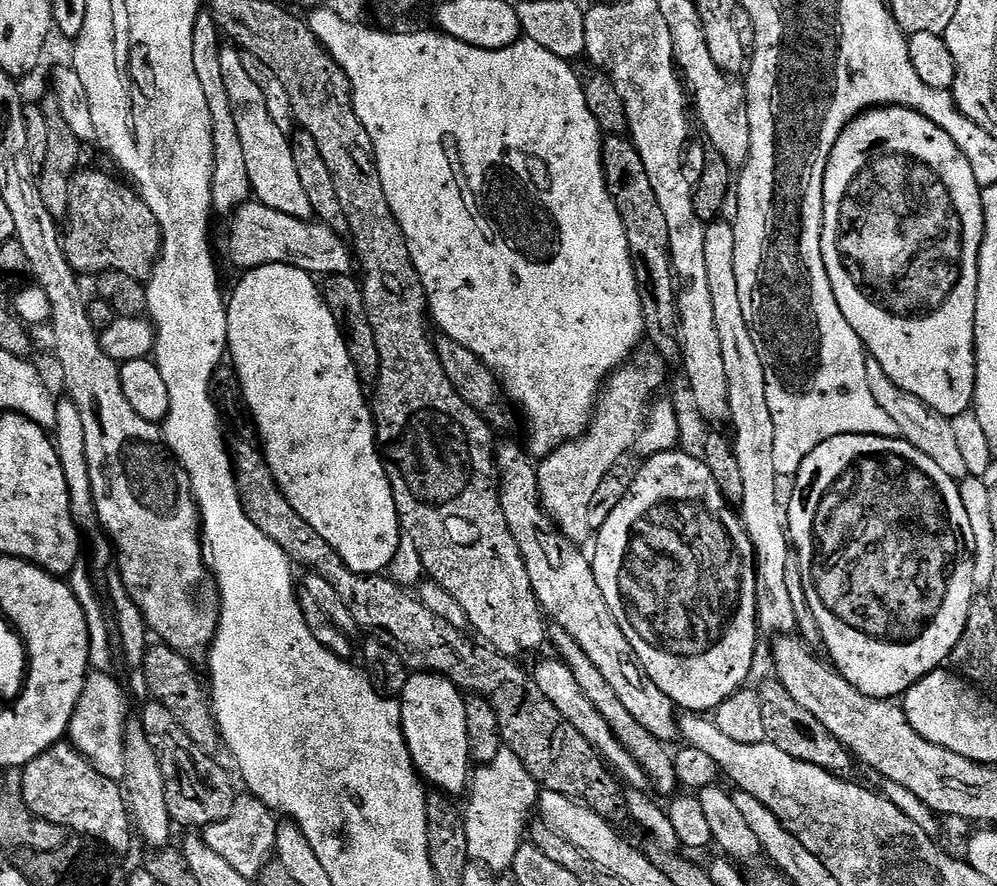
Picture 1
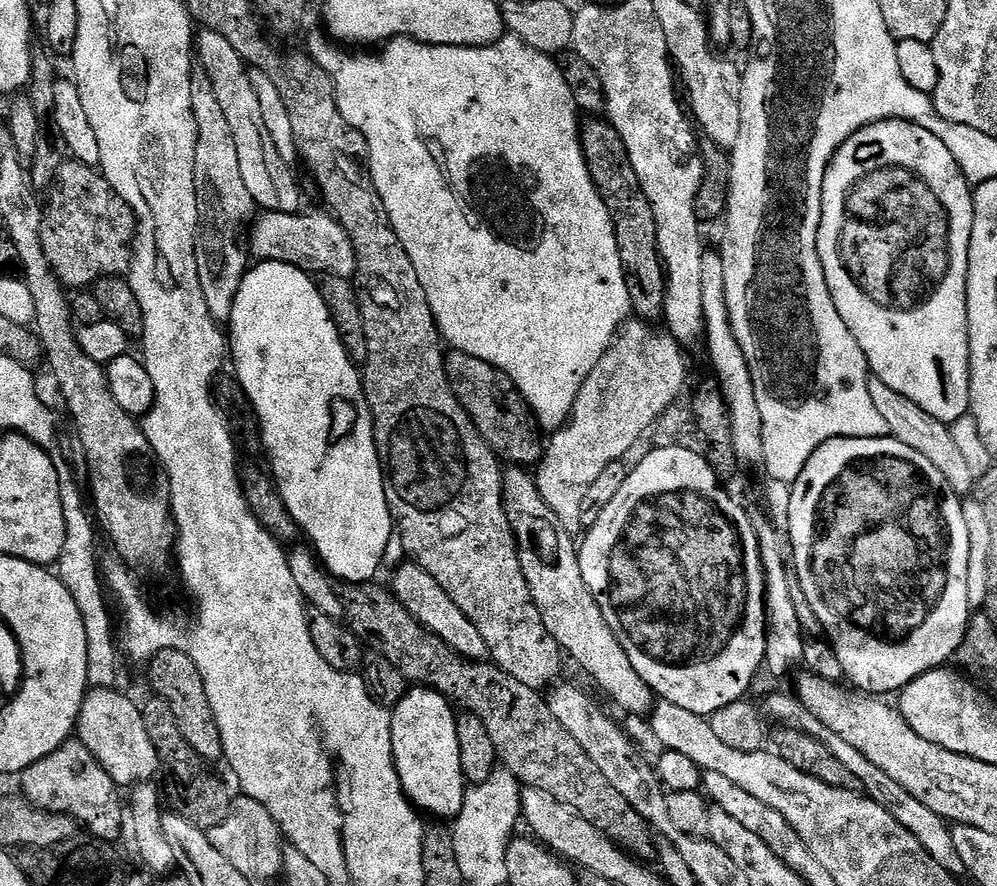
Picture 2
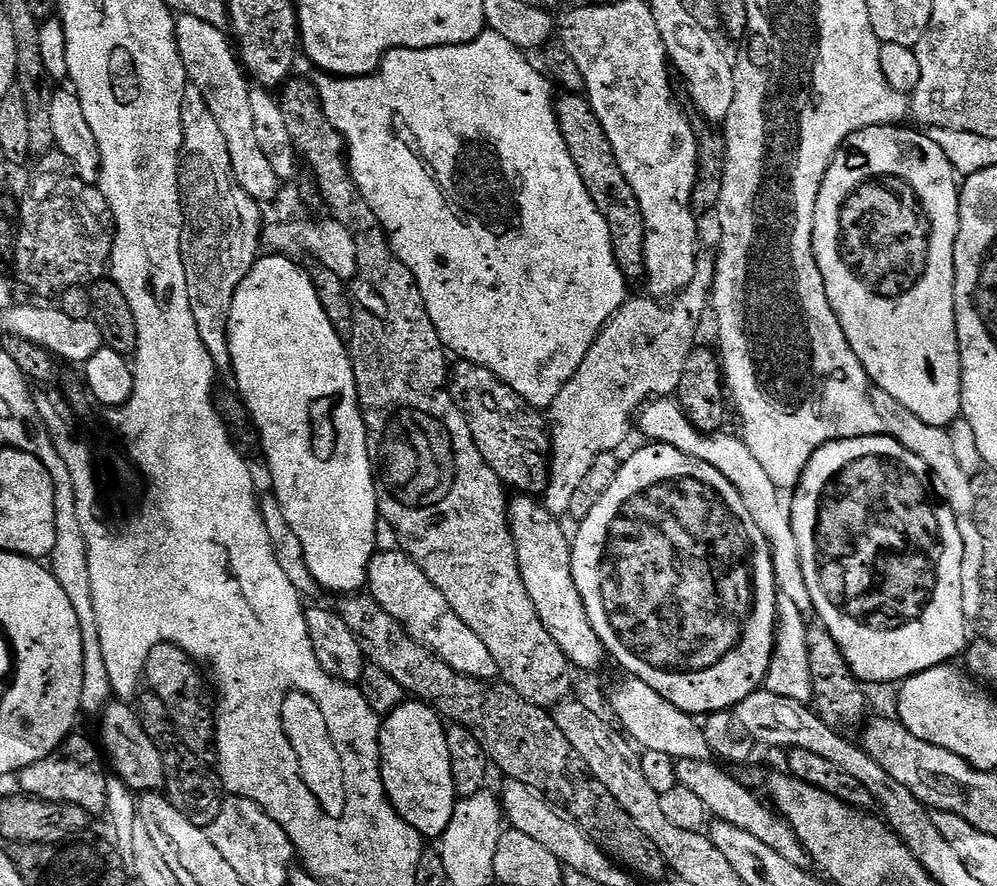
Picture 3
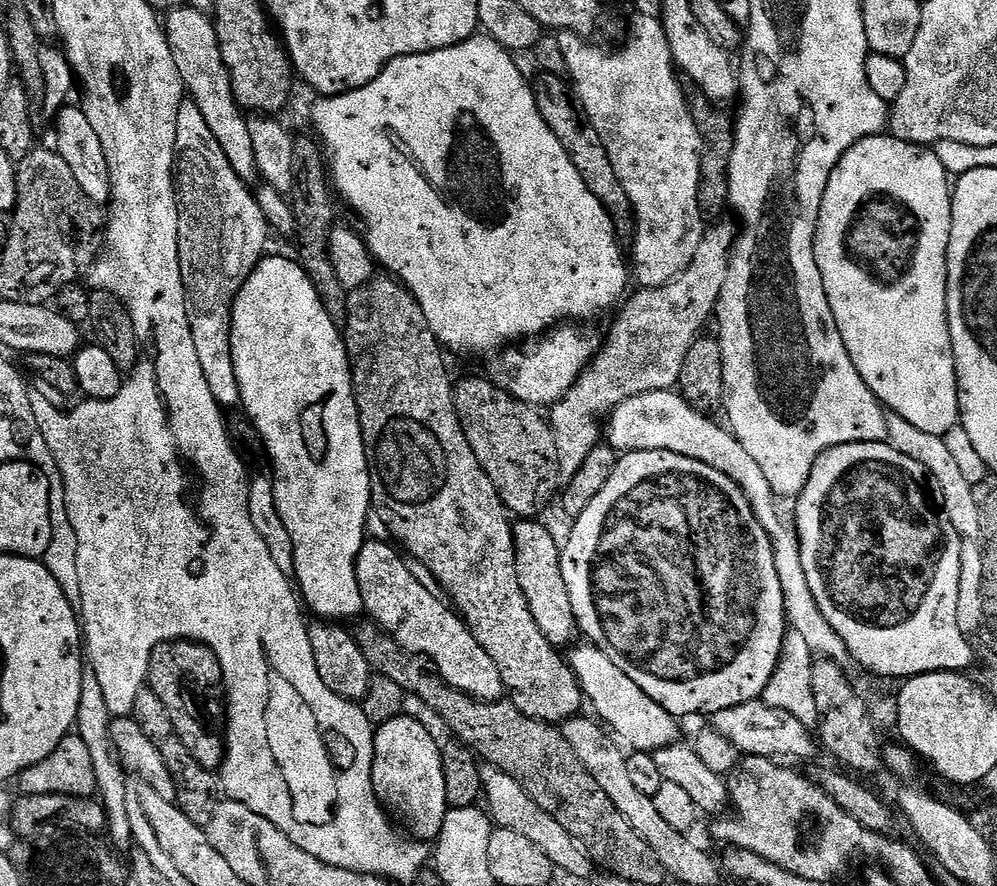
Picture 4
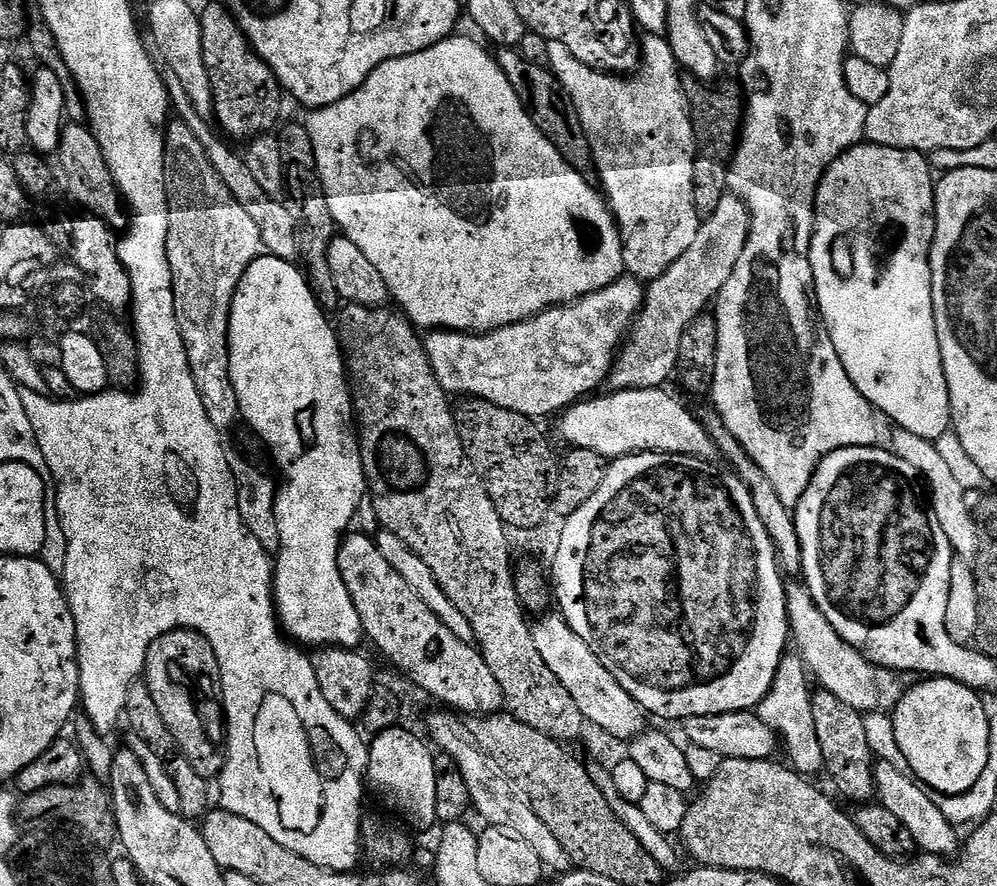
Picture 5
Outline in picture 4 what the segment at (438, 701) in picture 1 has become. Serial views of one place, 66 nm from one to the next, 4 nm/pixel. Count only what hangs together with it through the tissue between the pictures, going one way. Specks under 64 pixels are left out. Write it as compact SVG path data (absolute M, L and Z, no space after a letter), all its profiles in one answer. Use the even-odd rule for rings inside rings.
M405 714L375 729L372 781L376 797L397 821L404 823L403 831L409 837L420 842L435 842L440 837L450 807L446 798L444 753L422 721Z

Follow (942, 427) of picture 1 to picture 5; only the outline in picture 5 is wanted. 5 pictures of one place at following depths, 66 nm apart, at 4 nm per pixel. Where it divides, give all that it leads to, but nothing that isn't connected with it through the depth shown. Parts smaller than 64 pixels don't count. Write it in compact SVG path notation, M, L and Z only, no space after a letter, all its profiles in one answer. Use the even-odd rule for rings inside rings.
M903 430L893 431L891 451L898 458L910 462L924 477L926 487L930 493L930 503L934 514L938 514L938 522L942 522L942 530L946 530L946 538L950 538L952 551L957 557L972 558L980 551L980 539L978 538L978 526L973 509L968 508L969 493L962 486L958 486L958 478L949 469L949 464L942 458L942 454L936 449L933 441L926 438L918 438L918 434L910 434Z

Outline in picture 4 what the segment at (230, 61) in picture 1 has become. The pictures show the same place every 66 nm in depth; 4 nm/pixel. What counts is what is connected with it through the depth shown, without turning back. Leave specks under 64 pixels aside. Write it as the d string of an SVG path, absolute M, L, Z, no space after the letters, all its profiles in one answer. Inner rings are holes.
M173 8L166 16L166 31L170 42L170 54L174 54L174 66L178 66L178 74L182 78L187 95L202 110L206 124L218 138L218 146L226 154L234 174L238 174L245 182L256 180L256 158L254 142L250 139L248 129L249 117L245 109L236 101L232 89L232 75L222 62L222 50L216 37L216 25L205 13L193 8Z

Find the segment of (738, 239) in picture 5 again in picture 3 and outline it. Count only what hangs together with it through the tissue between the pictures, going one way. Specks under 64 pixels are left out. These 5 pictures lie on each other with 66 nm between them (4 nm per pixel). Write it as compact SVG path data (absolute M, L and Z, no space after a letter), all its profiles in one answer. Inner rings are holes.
M704 254L697 255L696 258L696 273L694 278L690 282L690 286L684 289L679 296L675 297L675 300L669 306L669 308L663 308L663 303L657 302L652 298L643 298L644 300L632 300L632 298L625 299L624 305L614 315L612 319L605 324L604 329L601 330L600 335L597 336L595 342L592 344L592 349L586 354L586 358L582 362L582 366L578 368L576 373L568 379L567 383L561 388L558 398L552 404L550 409L550 415L552 420L550 424L550 435L552 438L552 474L548 478L548 489L542 493L542 503L547 508L549 514L557 518L564 518L572 511L572 503L574 502L574 494L584 484L584 479L590 474L590 466L594 466L594 462L602 454L607 452L616 452L620 450L620 447L628 440L628 435L634 432L634 417L643 409L644 405L649 403L653 398L668 398L673 394L676 394L679 390L679 383L682 382L683 371L686 370L687 359L690 358L694 349L694 343L692 339L696 336L696 327L700 324L700 315L705 311L706 313L710 308L710 293L714 282L716 281L716 262L710 255L704 256Z

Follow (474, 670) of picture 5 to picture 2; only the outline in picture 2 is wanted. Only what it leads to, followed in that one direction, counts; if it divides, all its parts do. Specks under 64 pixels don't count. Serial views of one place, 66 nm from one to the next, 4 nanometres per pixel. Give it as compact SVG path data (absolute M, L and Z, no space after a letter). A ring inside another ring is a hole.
M415 562L407 563L393 574L392 584L390 583L390 591L400 601L400 605L423 628L433 632L447 648L452 648L464 659L487 661L489 659L488 647L486 642L482 642L482 634L478 634L478 626L474 626L474 622L470 622L470 618L466 618L466 614L462 614L462 610L454 606L450 594L446 594L446 590L442 590L442 586L438 586L438 582L434 582L434 578L426 574L426 570L422 570Z

